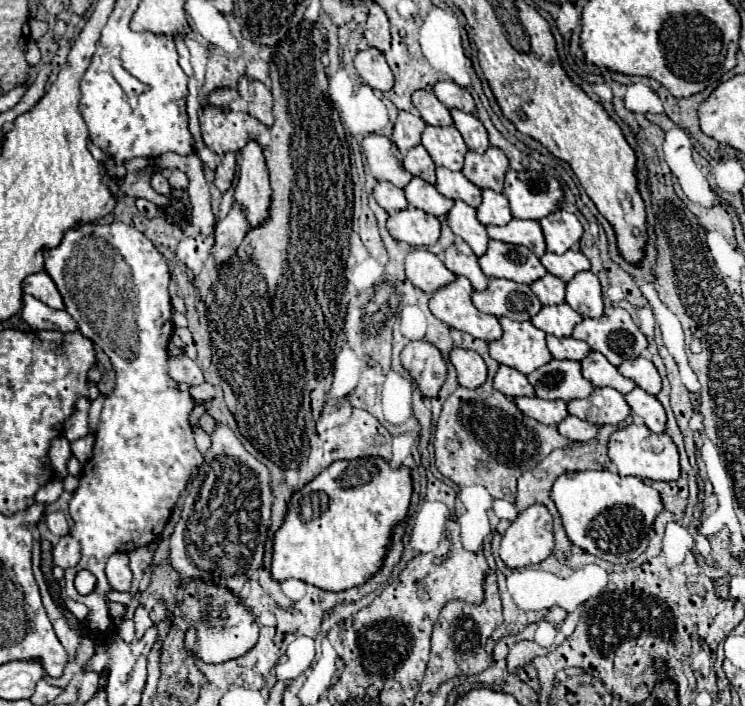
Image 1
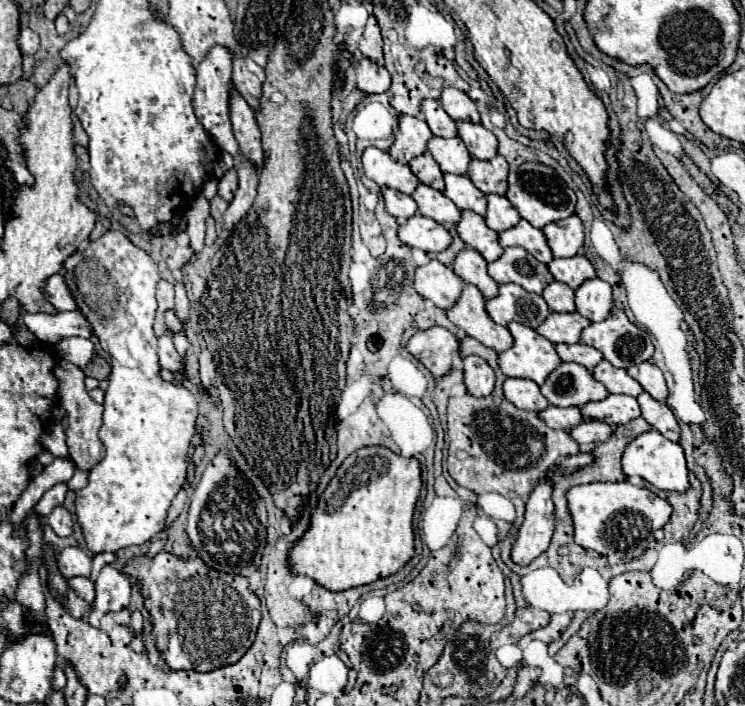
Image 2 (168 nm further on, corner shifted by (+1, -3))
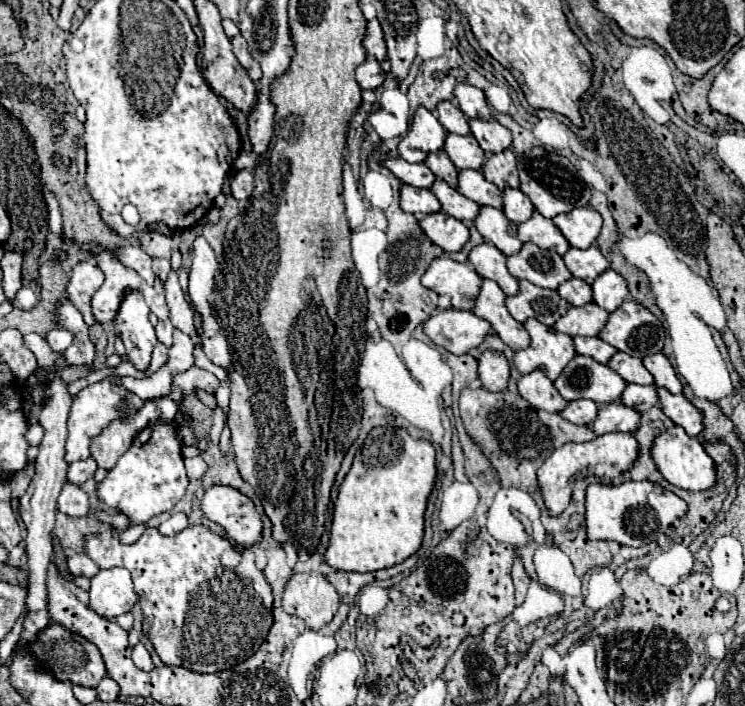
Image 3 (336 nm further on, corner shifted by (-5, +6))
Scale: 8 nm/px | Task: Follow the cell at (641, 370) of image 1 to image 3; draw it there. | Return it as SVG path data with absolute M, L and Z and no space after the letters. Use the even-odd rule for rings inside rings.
M661 352L659 354L653 354L653 356L645 356L643 358L643 364L653 374L657 386L663 386L663 388L667 388L673 394L681 394L683 386L681 386L677 374L675 374L671 362Z

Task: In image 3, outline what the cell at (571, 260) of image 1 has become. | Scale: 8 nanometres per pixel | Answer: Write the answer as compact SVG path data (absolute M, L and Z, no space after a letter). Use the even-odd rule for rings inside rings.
M591 246L587 250L569 248L569 252L563 256L563 262L575 278L585 280L587 284L593 284L593 280L609 268L609 262L603 258L597 246Z

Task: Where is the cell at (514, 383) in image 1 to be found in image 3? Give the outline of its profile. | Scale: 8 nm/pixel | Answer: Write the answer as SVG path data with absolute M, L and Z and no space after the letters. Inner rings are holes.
M541 370L521 376L517 386L519 386L519 394L535 408L547 412L561 412L567 406L567 400L555 390L553 382Z

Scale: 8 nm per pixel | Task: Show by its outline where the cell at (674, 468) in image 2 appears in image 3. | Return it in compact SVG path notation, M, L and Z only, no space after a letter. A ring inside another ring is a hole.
M673 426L673 428L667 428L665 432L657 434L657 440L653 440L651 456L653 456L653 462L657 464L657 470L663 474L663 478L677 488L707 490L715 484L713 460L707 456L703 444L697 438L687 436L681 426Z

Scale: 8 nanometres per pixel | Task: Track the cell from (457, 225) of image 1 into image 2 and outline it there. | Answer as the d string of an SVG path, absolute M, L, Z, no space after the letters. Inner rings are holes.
M463 211L463 219L457 225L459 237L467 247L477 249L489 263L497 261L503 255L503 247L499 245L499 233L485 225L485 219L477 213Z

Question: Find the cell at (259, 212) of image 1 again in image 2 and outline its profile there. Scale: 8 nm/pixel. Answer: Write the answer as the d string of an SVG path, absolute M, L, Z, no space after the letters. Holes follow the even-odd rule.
M231 89L229 97L229 117L233 125L233 135L239 143L241 155L255 161L257 169L263 167L263 147L261 147L261 131L255 119L255 111L247 105L247 101Z

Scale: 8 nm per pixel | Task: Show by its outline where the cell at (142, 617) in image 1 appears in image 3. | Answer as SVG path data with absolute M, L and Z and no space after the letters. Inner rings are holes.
M139 642L135 648L133 648L133 662L141 668L141 670L151 670L153 668L153 662L151 662L151 656L145 648L143 642Z

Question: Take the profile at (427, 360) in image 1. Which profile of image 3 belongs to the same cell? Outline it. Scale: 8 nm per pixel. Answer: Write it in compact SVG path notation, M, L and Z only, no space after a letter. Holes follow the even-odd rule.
M437 310L423 326L433 344L449 350L455 356L477 348L491 332L491 326L467 310Z

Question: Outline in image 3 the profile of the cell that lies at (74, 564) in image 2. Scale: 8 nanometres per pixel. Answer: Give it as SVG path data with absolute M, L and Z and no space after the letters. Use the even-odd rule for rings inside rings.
M77 552L77 554L69 556L67 562L69 562L69 570L71 570L73 576L87 576L87 578L93 578L93 576L99 572L97 564L95 564L89 556L85 556L85 552Z

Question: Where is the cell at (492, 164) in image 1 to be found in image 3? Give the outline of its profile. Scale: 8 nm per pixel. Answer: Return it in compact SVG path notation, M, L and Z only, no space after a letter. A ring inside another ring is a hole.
M505 150L501 154L491 154L481 172L483 176L493 182L495 186L499 186L501 190L505 186L511 186L511 188L519 188L519 176L517 176L517 160L515 160L515 154L511 150Z

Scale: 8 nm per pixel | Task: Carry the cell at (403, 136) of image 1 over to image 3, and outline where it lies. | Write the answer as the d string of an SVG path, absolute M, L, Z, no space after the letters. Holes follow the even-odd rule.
M419 106L413 114L407 136L399 142L399 156L407 162L423 162L429 152L443 148L445 136L447 132L439 126L439 120L427 108Z

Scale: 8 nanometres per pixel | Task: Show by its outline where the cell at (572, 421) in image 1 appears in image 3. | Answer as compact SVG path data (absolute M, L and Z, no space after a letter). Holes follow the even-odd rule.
M619 402L605 404L599 408L599 414L595 422L589 426L597 436L607 432L633 432L639 426L639 412L633 408L627 408Z

